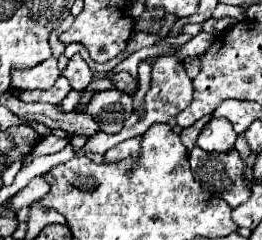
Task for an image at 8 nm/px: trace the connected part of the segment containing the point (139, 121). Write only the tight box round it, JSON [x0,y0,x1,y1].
[85,56,193,152]

